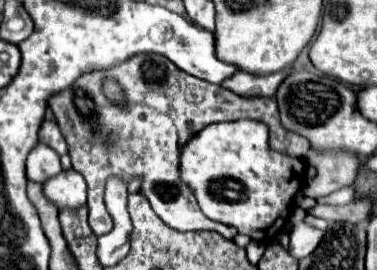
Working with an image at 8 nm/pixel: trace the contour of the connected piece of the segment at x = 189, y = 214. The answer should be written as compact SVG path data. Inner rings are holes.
M139 54L131 58L131 62L123 62L123 66L115 66L115 70L85 74L79 82L75 82L75 86L63 90L63 94L55 94L49 106L67 140L73 168L87 182L89 226L97 236L111 230L103 192L107 178L113 175L125 182L142 177L141 192L149 200L153 212L173 230L215 230L227 240L237 234L233 226L209 220L199 210L195 196L177 174L177 158L185 138L191 138L191 134L203 130L207 124L239 118L259 120L269 124L271 150L275 148L275 152L297 160L307 160L309 152L305 138L283 130L273 98L239 98L237 94L223 90L219 84L183 74L183 70L179 70L173 62L153 54ZM107 78L113 78L119 86L123 86L125 106L115 104L103 94L103 80Z

